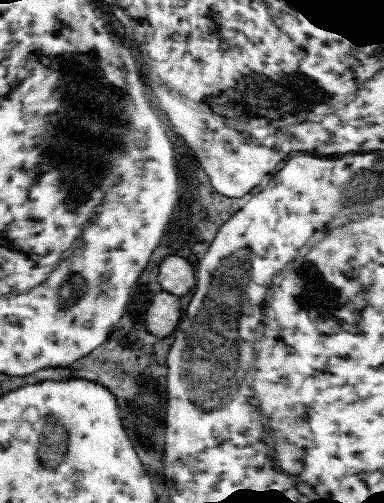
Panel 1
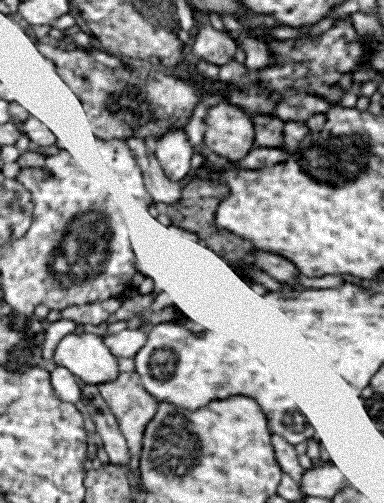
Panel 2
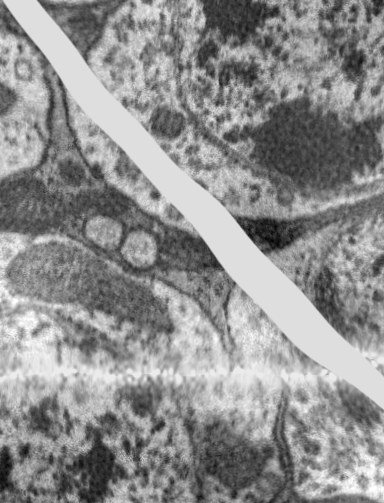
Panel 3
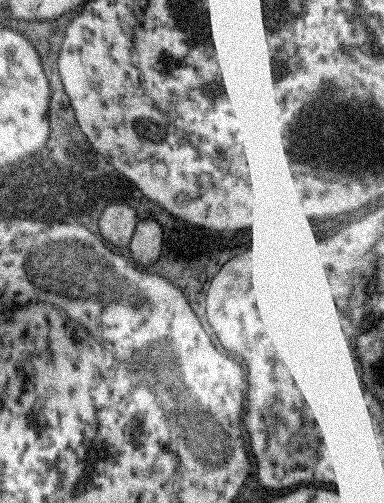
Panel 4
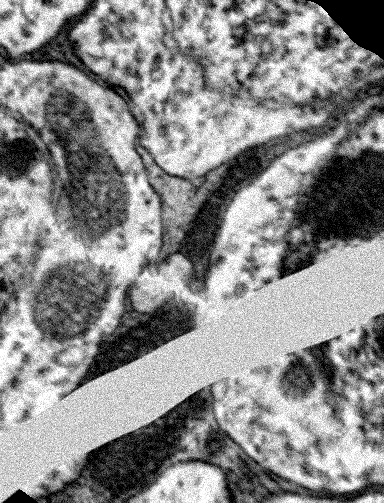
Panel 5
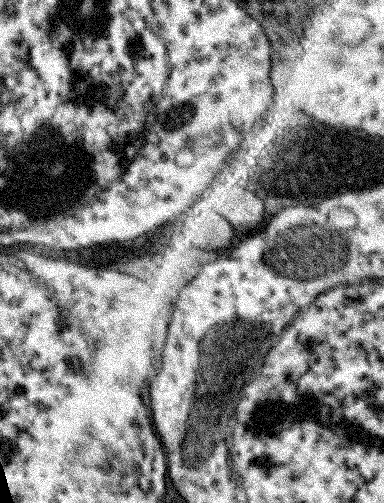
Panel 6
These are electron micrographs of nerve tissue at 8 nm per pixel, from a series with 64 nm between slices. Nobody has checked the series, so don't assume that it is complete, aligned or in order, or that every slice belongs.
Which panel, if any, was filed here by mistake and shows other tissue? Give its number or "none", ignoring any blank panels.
2

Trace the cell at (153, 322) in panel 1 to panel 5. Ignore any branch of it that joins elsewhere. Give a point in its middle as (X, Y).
(149, 293)

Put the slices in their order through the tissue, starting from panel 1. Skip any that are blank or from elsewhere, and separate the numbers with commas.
1, 3, 4, 6, 5

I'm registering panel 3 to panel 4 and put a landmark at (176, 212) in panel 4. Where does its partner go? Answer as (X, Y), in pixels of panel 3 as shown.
(167, 224)

